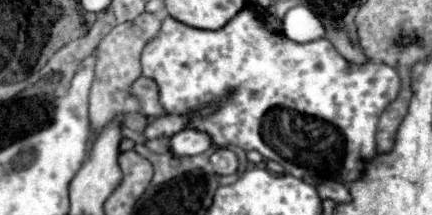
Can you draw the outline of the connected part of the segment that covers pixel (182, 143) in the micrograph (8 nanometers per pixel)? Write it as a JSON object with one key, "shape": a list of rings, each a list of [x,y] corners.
{"shape":[[[191,127],[171,137],[171,151],[175,151],[177,155],[199,155],[199,153],[205,153],[211,145],[213,141],[209,133],[197,131]]]}

